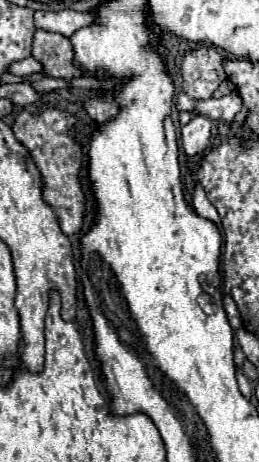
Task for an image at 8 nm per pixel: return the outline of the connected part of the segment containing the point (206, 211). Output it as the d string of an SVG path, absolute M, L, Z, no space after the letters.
M196 187L196 189L192 191L192 203L194 203L194 209L196 209L196 213L198 213L198 215L202 215L202 217L210 219L216 227L220 227L218 211L212 207L212 203L206 199L206 195L204 195L204 191L202 191L200 187Z

